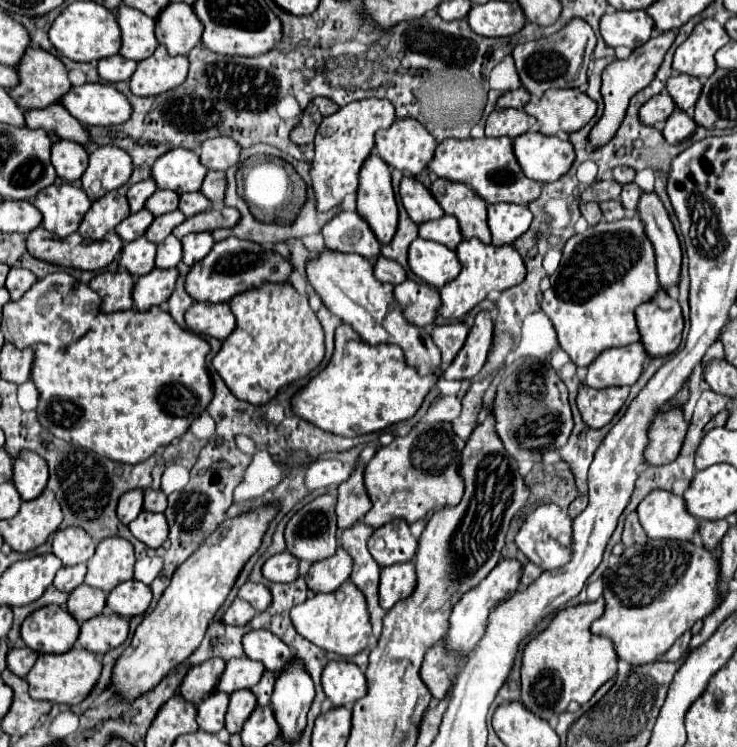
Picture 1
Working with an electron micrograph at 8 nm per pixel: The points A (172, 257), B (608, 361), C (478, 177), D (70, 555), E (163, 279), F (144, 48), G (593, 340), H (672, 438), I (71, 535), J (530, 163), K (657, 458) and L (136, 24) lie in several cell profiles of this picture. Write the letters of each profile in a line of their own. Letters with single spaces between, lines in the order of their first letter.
A
B
C
D I
E
F L
G
H K
J

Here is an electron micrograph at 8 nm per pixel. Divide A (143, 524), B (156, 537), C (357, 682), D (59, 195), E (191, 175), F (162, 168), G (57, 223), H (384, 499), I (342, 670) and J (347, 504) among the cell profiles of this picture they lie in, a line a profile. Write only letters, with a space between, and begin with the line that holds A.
A B
C I
D G
E F
H
J

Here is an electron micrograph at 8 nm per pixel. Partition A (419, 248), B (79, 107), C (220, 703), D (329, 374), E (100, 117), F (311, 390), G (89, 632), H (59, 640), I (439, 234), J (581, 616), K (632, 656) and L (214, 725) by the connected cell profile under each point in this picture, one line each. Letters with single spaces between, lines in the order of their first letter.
A
B E
C L
D F
G
H
I
J
K

